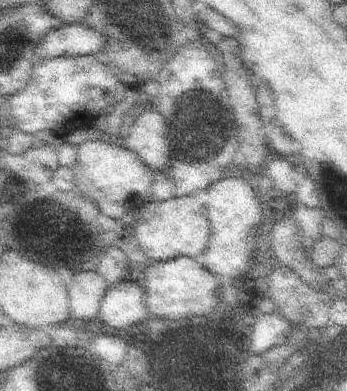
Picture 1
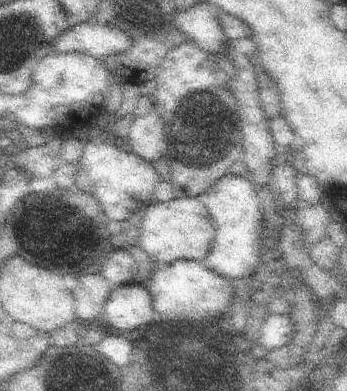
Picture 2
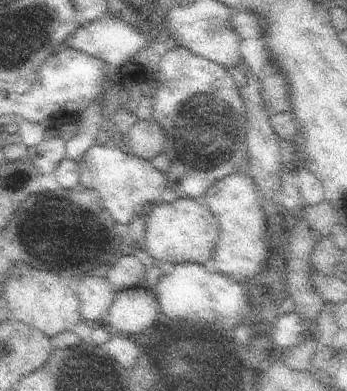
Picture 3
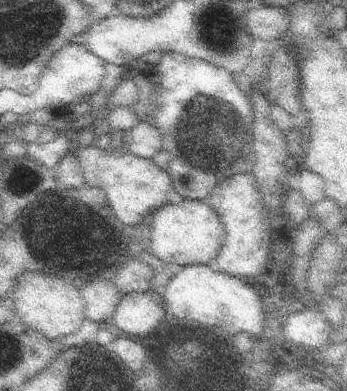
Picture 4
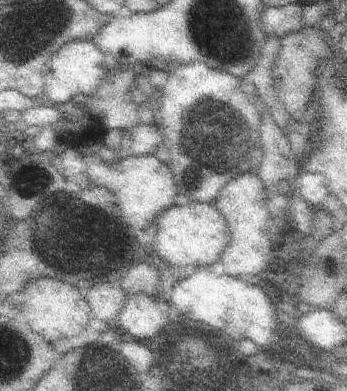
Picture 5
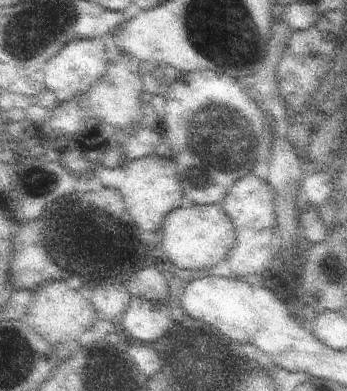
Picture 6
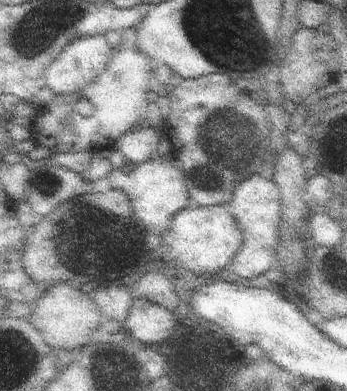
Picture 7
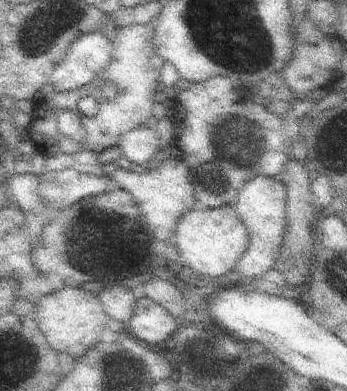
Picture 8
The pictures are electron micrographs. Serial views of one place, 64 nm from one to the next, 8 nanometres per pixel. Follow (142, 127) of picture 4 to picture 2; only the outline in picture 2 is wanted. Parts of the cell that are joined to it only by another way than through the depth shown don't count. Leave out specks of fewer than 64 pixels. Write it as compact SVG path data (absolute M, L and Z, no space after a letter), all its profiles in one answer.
M153 108L141 118L135 116L125 144L131 152L135 152L139 158L151 164L167 156L167 132L163 120L157 116Z

